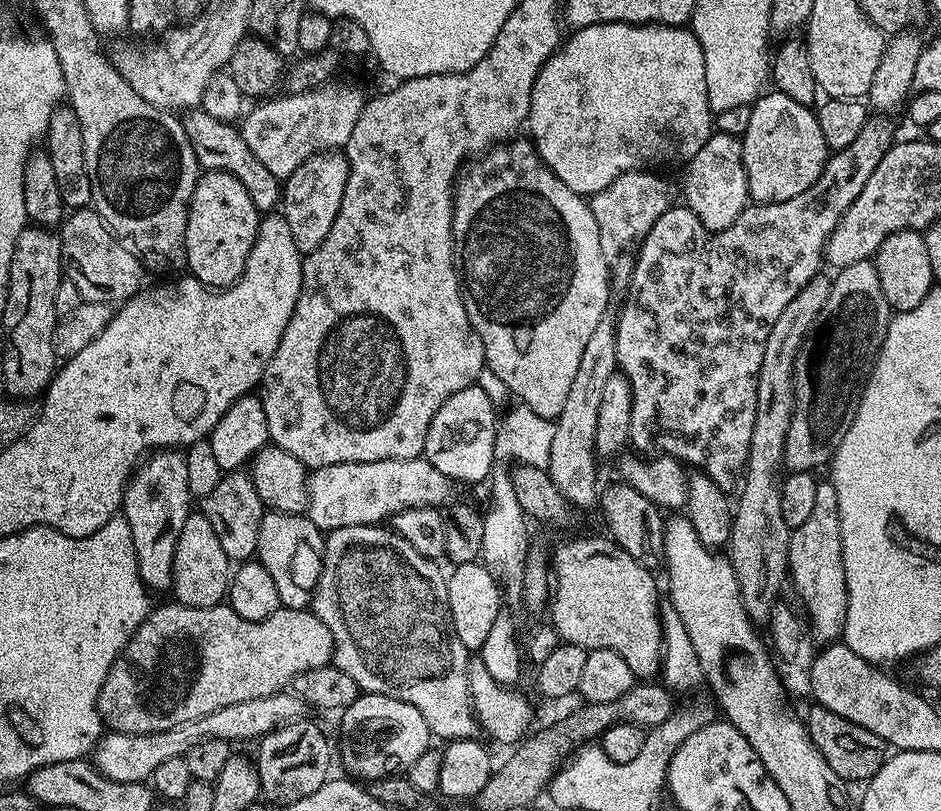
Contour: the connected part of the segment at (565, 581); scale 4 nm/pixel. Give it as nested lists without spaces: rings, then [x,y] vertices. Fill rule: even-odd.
[[[588,536],[585,540],[572,540],[569,544],[560,544],[556,548],[556,593],[552,596],[552,617],[550,623],[555,628],[561,641],[565,644],[577,644],[589,650],[594,648],[605,648],[614,650],[614,654],[622,654],[626,658],[626,666],[630,666],[633,677],[652,678],[656,671],[662,668],[662,649],[664,648],[664,631],[660,628],[660,607],[656,600],[656,580],[649,569],[643,568],[637,560],[630,558],[630,554],[622,552],[616,547],[615,540],[600,536]]]

